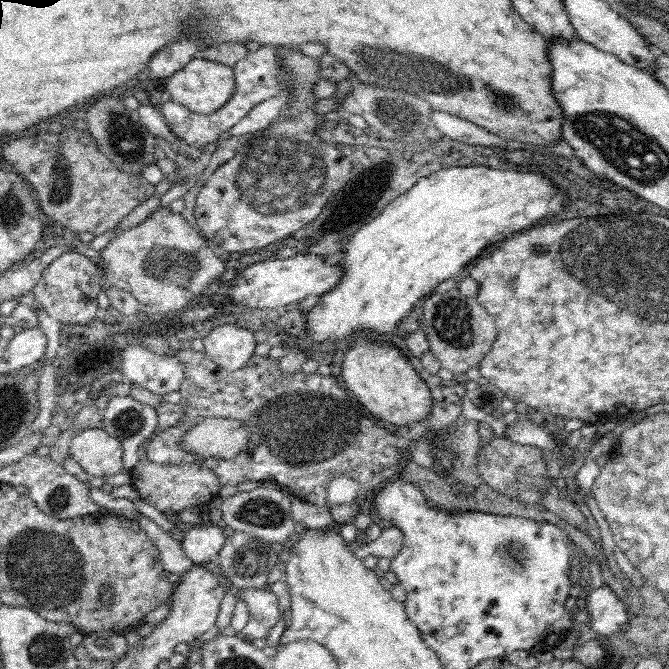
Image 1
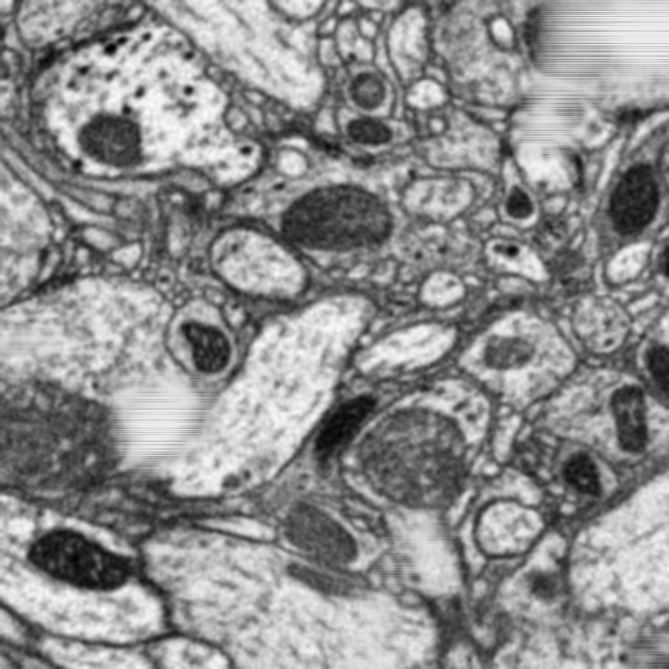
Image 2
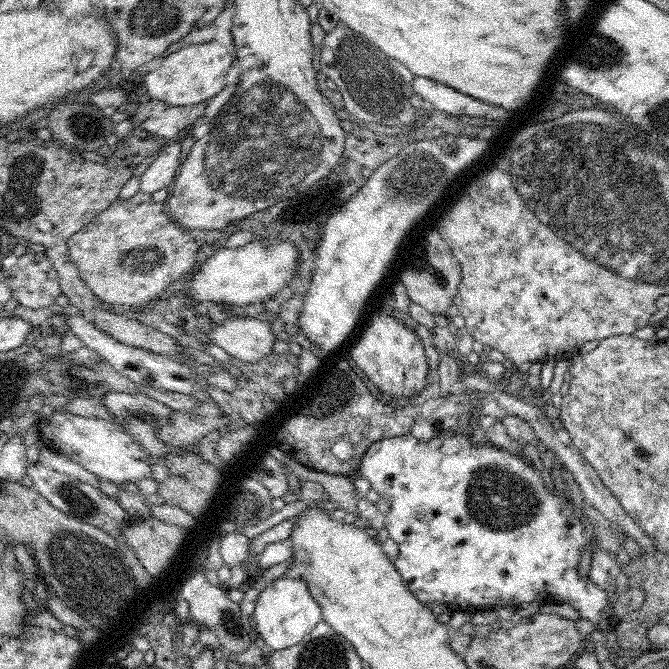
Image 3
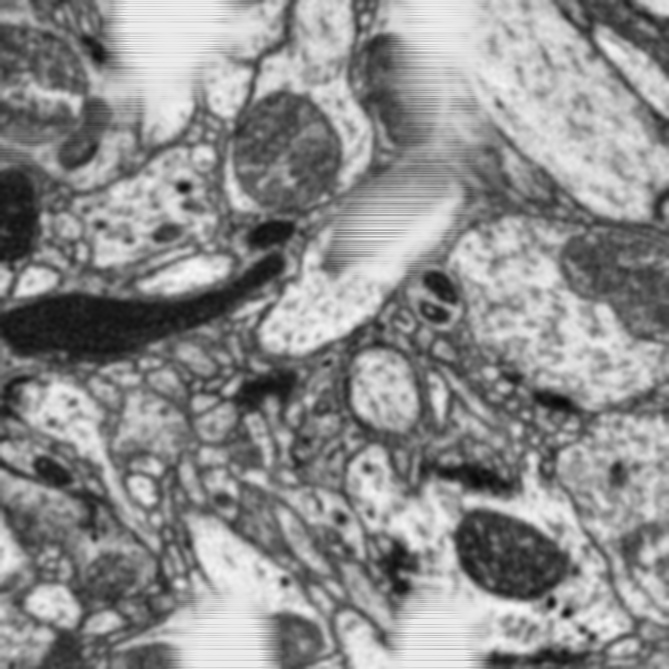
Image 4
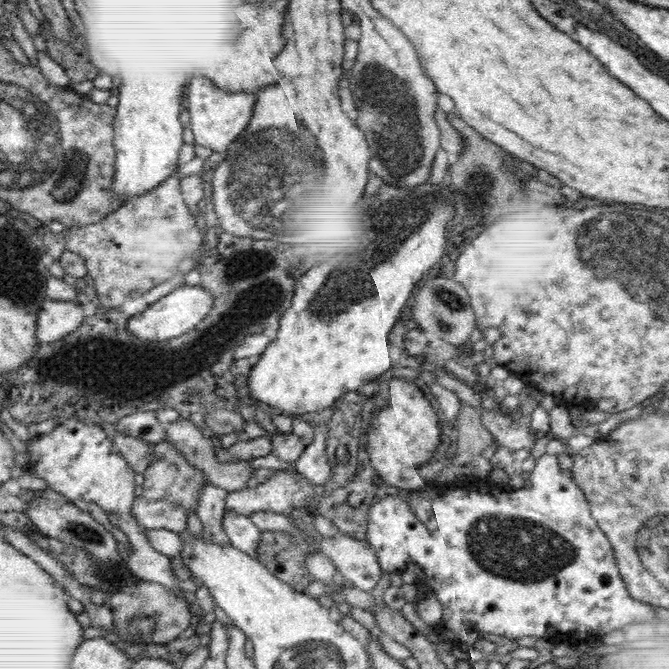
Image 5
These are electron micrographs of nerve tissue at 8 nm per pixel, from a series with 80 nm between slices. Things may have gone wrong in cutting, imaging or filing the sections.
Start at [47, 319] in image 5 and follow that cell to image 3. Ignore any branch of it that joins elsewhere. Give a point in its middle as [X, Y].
[8, 333]

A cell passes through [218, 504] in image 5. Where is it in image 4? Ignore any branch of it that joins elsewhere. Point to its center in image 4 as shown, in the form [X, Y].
[187, 477]

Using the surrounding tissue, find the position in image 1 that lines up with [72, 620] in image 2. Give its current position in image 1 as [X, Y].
[640, 95]

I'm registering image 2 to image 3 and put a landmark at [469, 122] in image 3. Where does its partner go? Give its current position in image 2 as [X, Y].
[218, 507]

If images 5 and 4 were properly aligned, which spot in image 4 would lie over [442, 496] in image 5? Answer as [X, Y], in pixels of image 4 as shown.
[432, 487]

